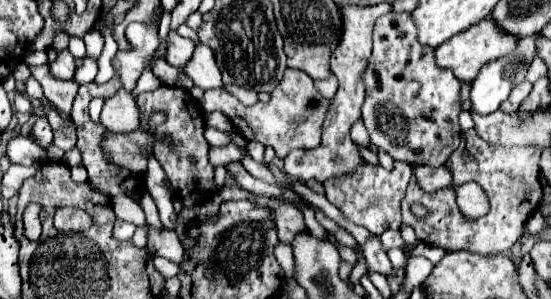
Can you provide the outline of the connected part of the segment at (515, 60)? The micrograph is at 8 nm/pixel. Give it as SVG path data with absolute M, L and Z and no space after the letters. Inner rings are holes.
M522 38L518 42L518 48L510 56L502 56L502 60L492 60L490 64L484 64L470 88L472 110L476 110L478 114L498 110L506 96L510 96L514 84L526 80L526 72L534 54L534 42Z

